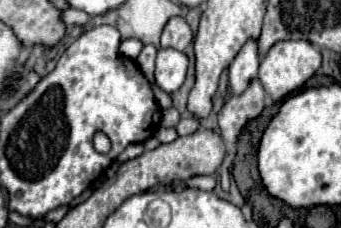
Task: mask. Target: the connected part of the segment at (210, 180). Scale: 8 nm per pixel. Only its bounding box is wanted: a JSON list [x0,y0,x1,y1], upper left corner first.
[185,175,217,191]

